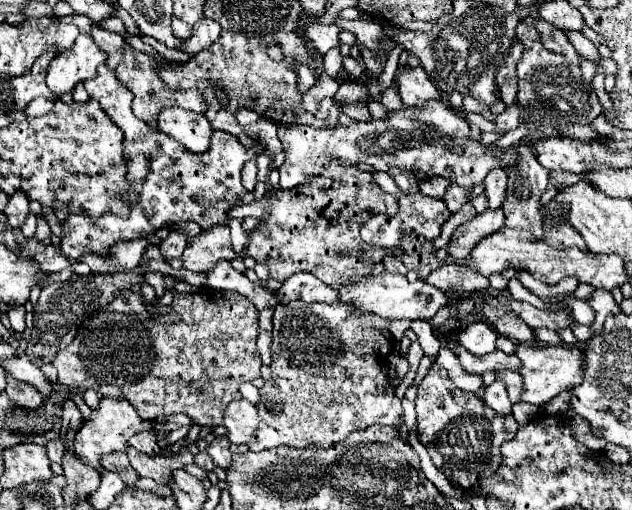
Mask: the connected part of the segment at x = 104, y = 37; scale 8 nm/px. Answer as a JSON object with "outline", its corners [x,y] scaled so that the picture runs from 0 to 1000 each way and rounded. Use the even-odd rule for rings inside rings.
{"outline":[[[153,43],[144,55],[144,71],[147,71],[150,86],[157,86],[157,94],[163,94],[163,102],[169,102],[169,129],[182,137],[188,129],[191,106],[195,106],[195,71],[160,55]]]}

